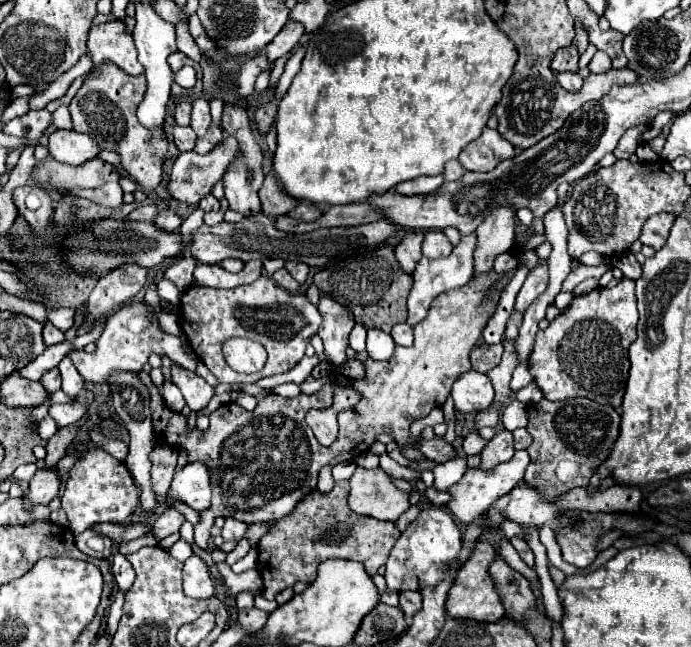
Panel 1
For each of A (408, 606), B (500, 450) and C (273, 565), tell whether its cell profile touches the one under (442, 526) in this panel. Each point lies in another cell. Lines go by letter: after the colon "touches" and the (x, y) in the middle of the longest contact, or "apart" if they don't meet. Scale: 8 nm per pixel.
A: touches (409, 590)
B: apart
C: touches (391, 548)

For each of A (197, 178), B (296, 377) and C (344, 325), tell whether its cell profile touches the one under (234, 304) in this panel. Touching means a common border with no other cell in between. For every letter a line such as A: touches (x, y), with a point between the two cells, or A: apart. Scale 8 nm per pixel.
A: apart
B: touches (280, 372)
C: touches (320, 318)

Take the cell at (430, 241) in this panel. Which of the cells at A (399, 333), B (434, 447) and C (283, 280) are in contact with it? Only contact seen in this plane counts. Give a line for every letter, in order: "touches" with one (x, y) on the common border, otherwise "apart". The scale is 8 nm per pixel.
A: apart
B: apart
C: apart

